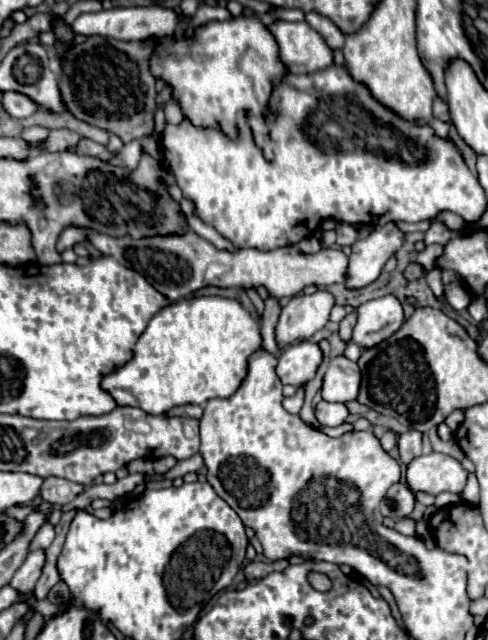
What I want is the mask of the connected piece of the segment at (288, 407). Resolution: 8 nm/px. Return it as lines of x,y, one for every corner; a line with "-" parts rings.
299,387
299,393
297,393
295,397
283,399
283,407
285,407
285,411
289,411
289,413
299,413
301,405
303,405
303,387

